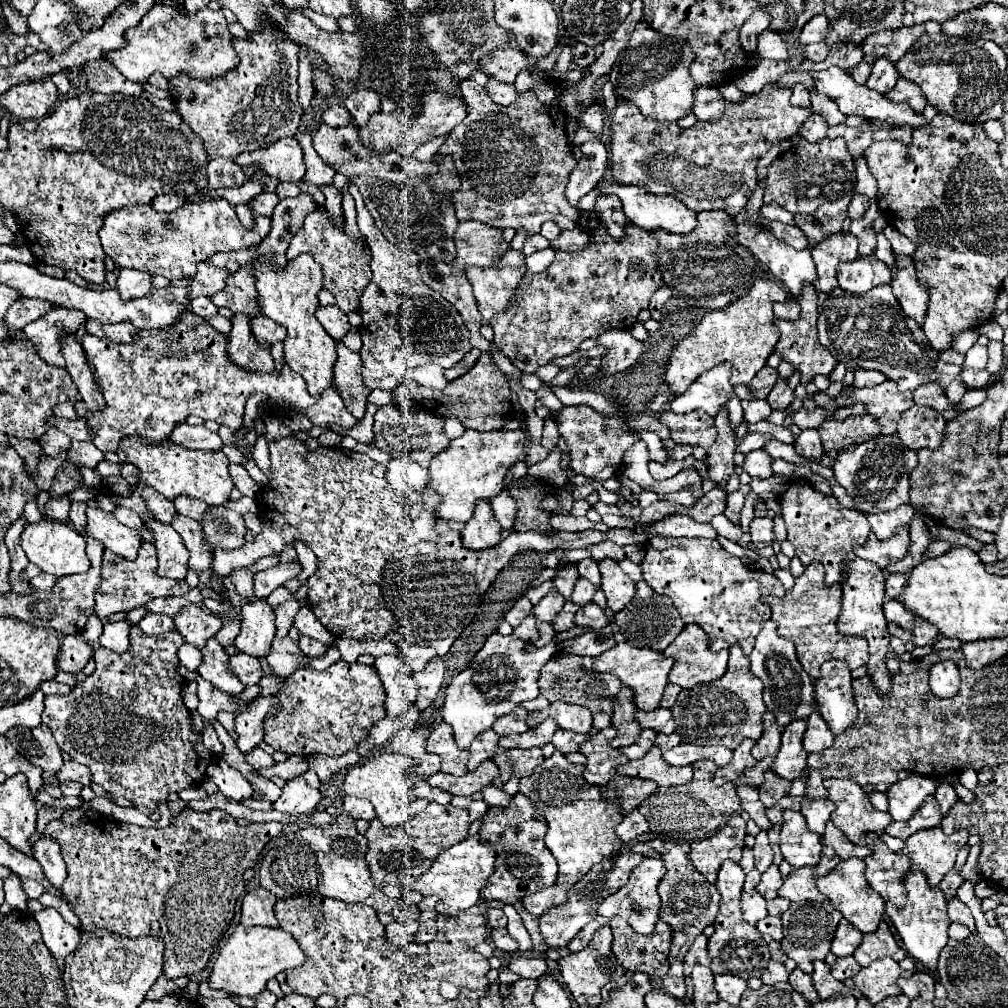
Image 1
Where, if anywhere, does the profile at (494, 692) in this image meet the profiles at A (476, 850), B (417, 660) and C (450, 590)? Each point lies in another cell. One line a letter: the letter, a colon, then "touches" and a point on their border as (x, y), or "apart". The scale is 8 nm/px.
A: apart
B: apart
C: touches (483, 643)

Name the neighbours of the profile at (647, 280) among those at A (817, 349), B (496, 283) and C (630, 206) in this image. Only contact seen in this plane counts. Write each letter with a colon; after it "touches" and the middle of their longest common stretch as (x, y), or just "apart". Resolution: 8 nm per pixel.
A: apart
B: touches (513, 302)
C: touches (640, 227)

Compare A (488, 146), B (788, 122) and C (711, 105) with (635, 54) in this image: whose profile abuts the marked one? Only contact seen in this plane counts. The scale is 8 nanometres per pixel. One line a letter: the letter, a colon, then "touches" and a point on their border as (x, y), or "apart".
A: apart
B: touches (643, 114)
C: touches (693, 99)

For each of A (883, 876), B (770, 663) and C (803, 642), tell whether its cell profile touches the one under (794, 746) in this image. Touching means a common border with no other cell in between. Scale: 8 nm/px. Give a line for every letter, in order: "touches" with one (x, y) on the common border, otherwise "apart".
A: apart
B: touches (794, 719)
C: apart

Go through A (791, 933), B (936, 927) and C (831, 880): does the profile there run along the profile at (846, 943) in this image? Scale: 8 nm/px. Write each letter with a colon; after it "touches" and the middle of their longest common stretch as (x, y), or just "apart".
A: touches (834, 934)
B: apart
C: touches (853, 924)

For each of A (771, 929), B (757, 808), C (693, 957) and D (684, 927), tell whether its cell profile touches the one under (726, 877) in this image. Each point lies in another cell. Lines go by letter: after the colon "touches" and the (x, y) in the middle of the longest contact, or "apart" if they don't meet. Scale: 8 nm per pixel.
A: touches (759, 931)
B: apart
C: touches (707, 952)
D: touches (719, 902)

